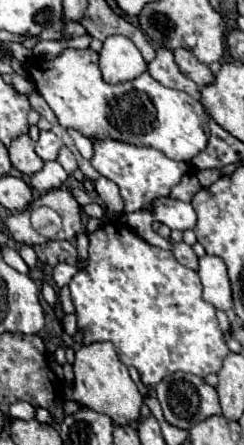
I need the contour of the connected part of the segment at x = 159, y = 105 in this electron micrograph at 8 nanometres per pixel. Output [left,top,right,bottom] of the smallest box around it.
[26,49,210,161]

